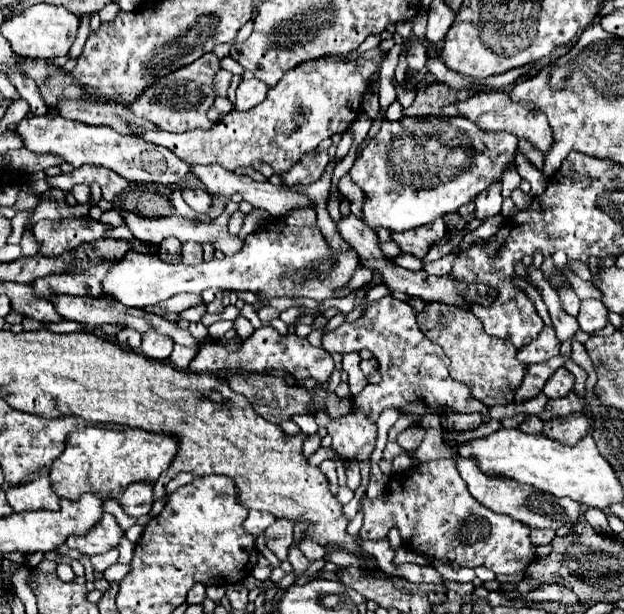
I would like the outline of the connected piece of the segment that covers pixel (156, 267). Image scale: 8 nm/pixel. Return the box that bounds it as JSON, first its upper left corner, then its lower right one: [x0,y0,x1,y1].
[102,221,360,309]

